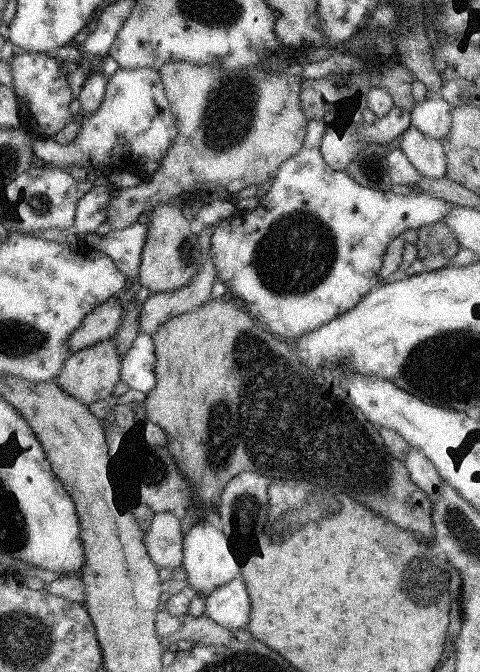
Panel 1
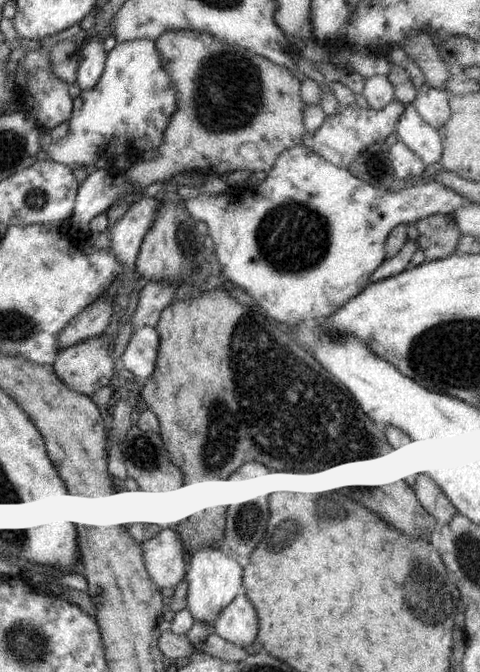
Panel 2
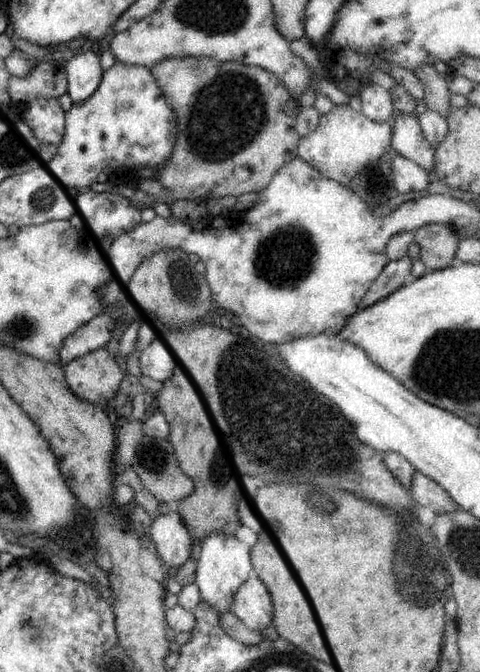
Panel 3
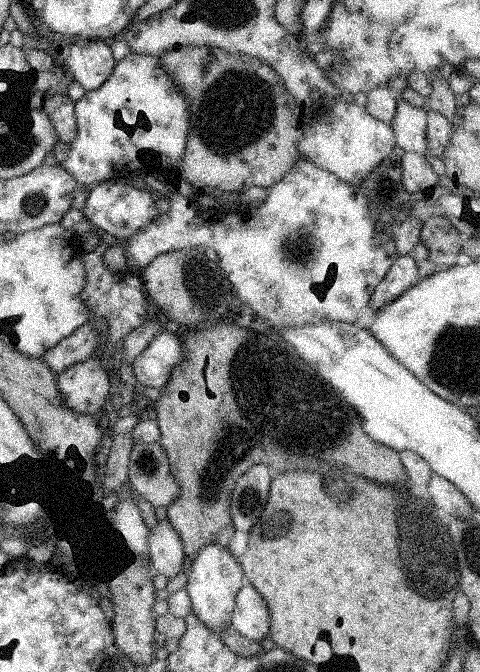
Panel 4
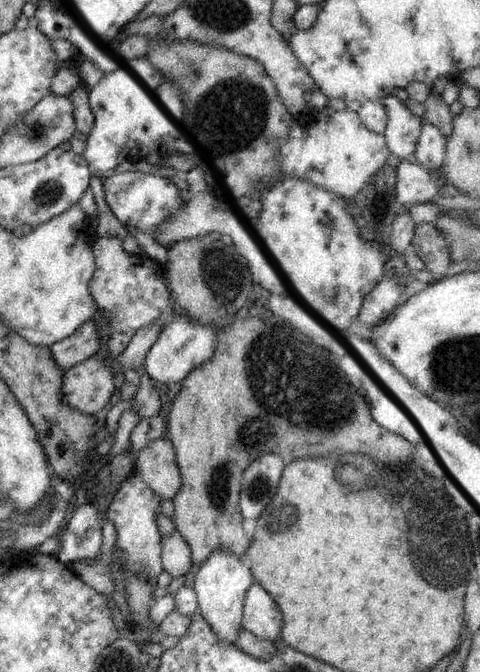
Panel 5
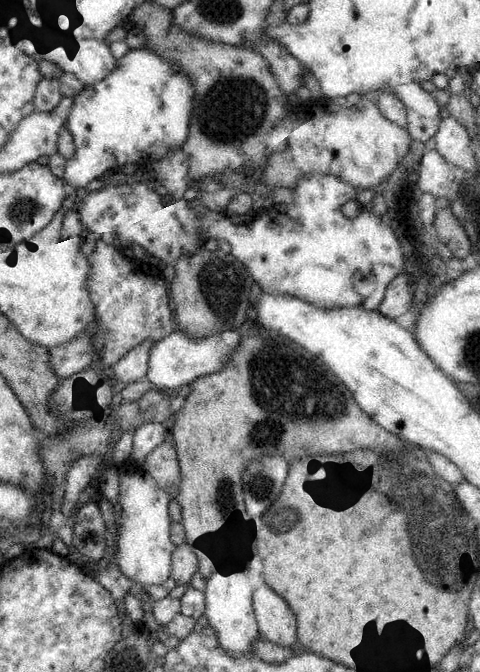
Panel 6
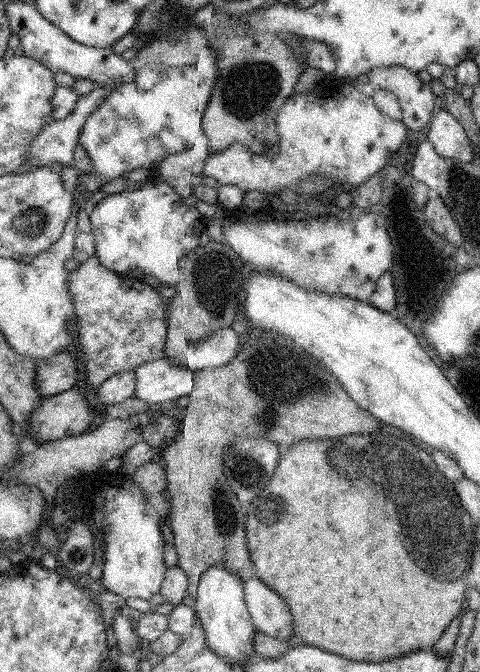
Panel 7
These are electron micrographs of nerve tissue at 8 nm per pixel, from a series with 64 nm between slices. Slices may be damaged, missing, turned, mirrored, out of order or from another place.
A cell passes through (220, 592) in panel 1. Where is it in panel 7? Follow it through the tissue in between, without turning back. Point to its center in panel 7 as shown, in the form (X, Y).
(270, 615)

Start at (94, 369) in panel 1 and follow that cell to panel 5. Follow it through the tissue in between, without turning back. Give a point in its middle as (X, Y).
(87, 387)

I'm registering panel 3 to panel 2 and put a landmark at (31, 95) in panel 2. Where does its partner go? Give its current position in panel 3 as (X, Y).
(20, 108)

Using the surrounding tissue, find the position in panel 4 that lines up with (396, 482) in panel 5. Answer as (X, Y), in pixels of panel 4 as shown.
(387, 490)

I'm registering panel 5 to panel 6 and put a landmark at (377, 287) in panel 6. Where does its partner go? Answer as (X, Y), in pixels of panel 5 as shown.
(355, 301)

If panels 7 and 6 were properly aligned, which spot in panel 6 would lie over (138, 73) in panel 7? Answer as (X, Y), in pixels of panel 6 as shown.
(129, 65)

